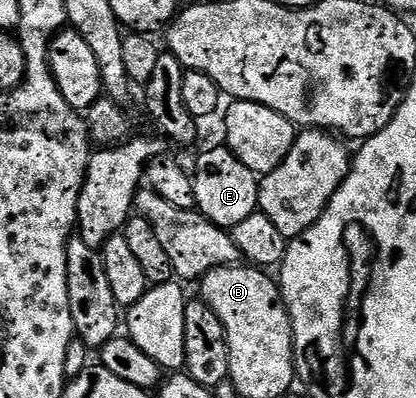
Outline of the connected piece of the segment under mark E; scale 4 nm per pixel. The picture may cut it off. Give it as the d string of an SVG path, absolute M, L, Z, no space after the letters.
M219 145L211 151L204 152L199 157L198 164L192 167L192 178L197 210L201 211L205 219L212 221L218 227L229 229L240 225L244 217L259 210L259 176L247 169L225 145Z

